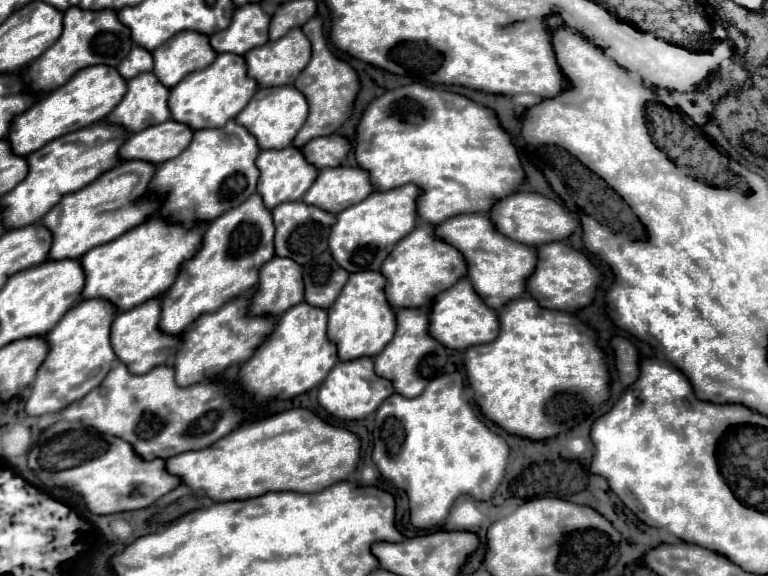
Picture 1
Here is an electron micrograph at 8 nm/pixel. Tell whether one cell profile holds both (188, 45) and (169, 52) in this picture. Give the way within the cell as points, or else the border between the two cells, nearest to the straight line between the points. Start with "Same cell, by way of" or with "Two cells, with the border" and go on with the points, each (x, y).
Same cell, by way of (179, 49)

